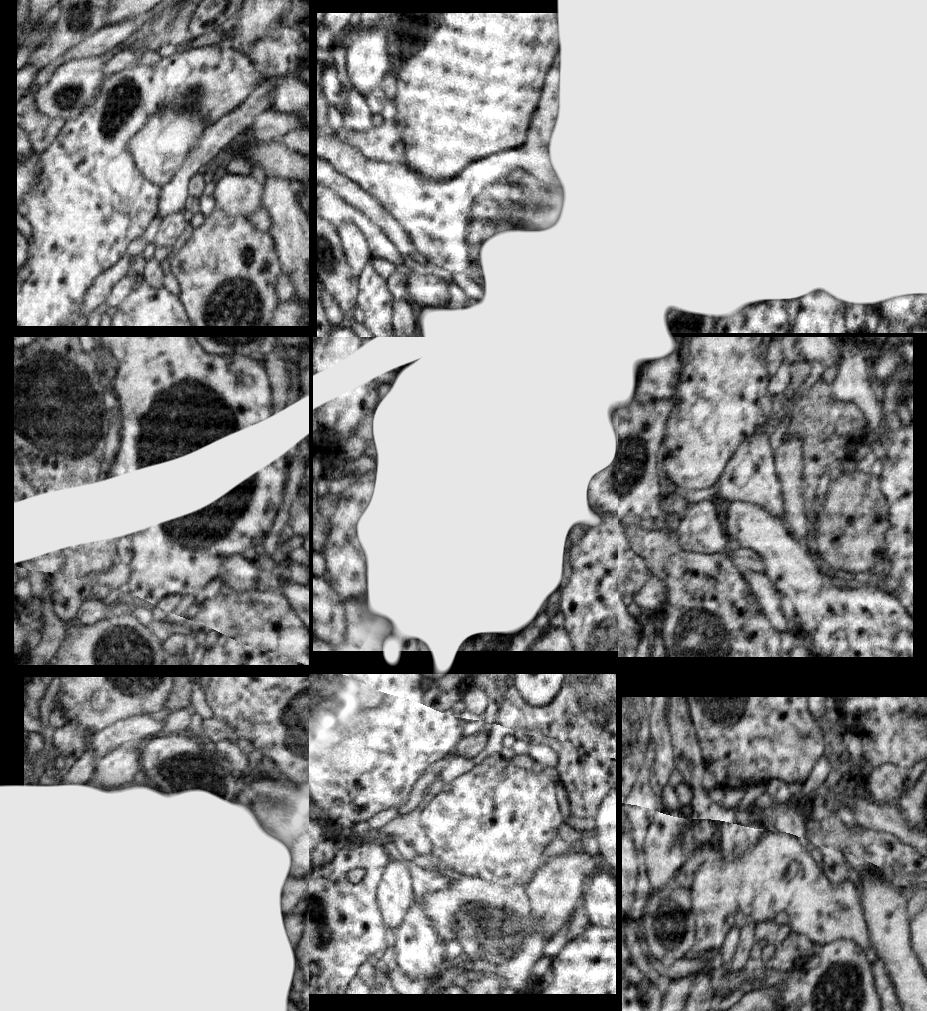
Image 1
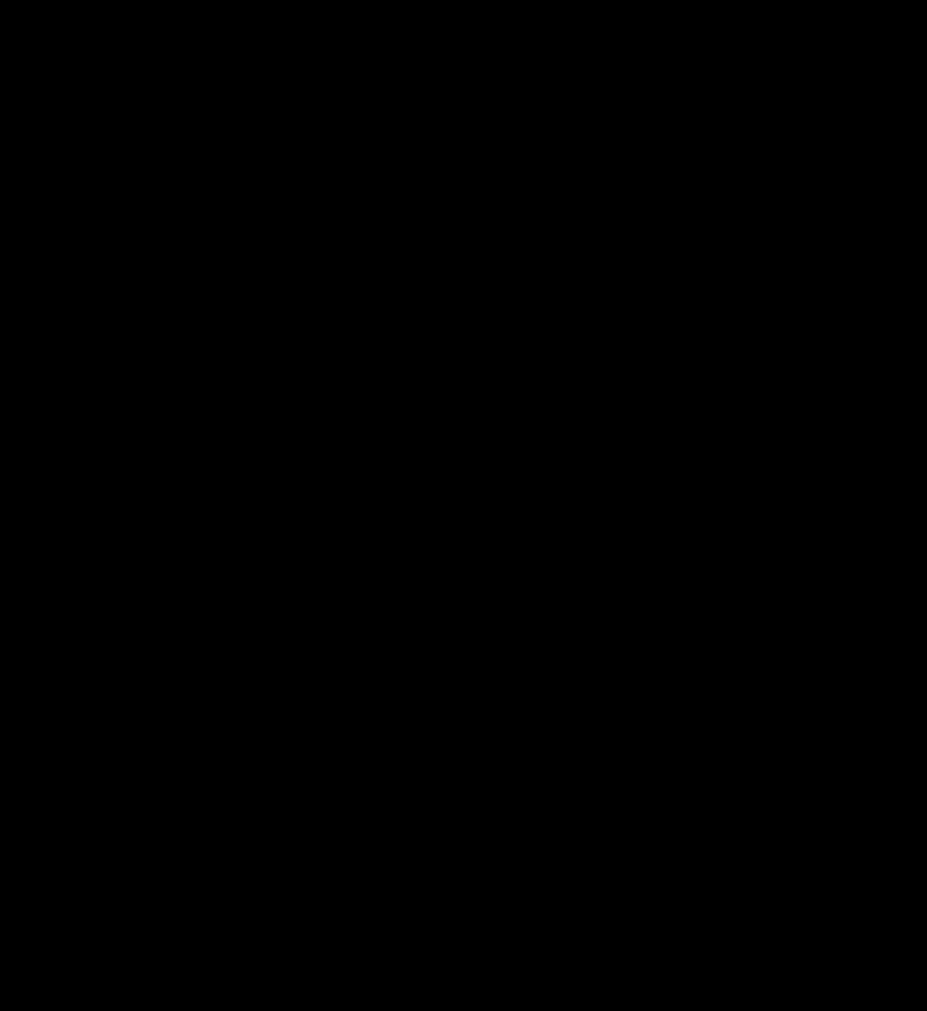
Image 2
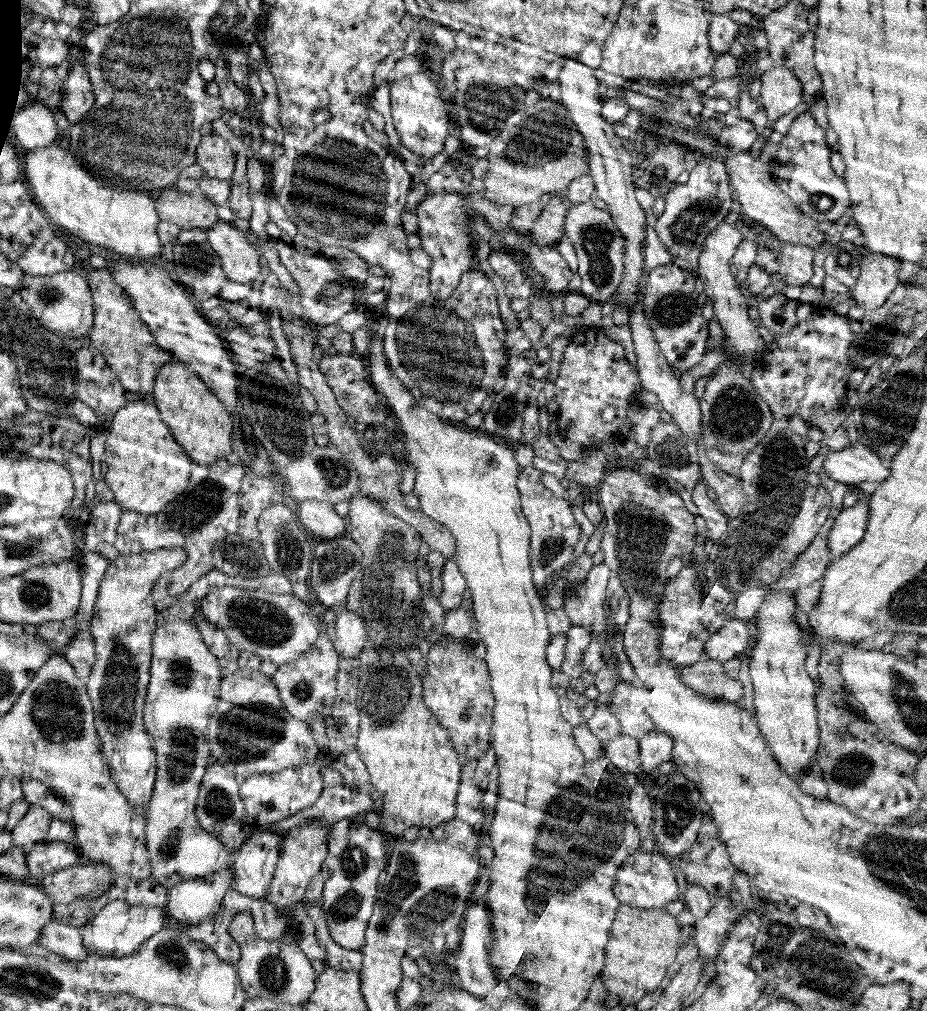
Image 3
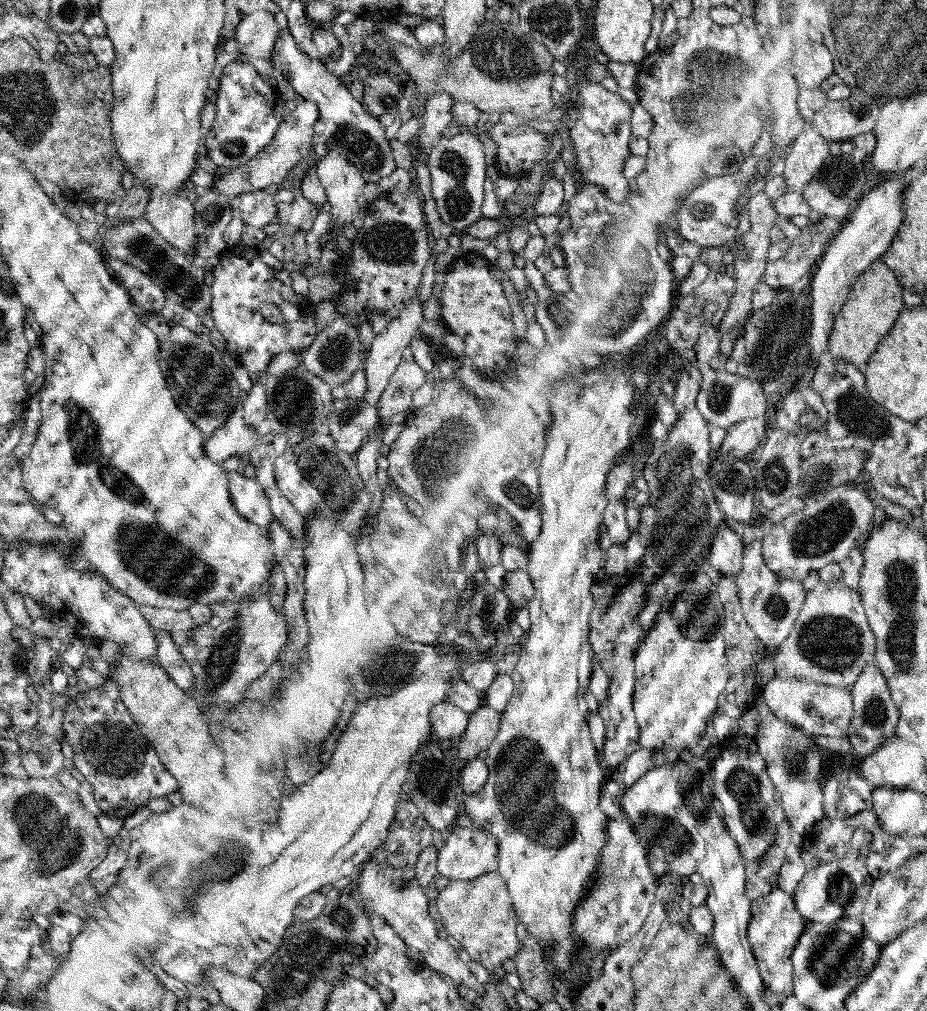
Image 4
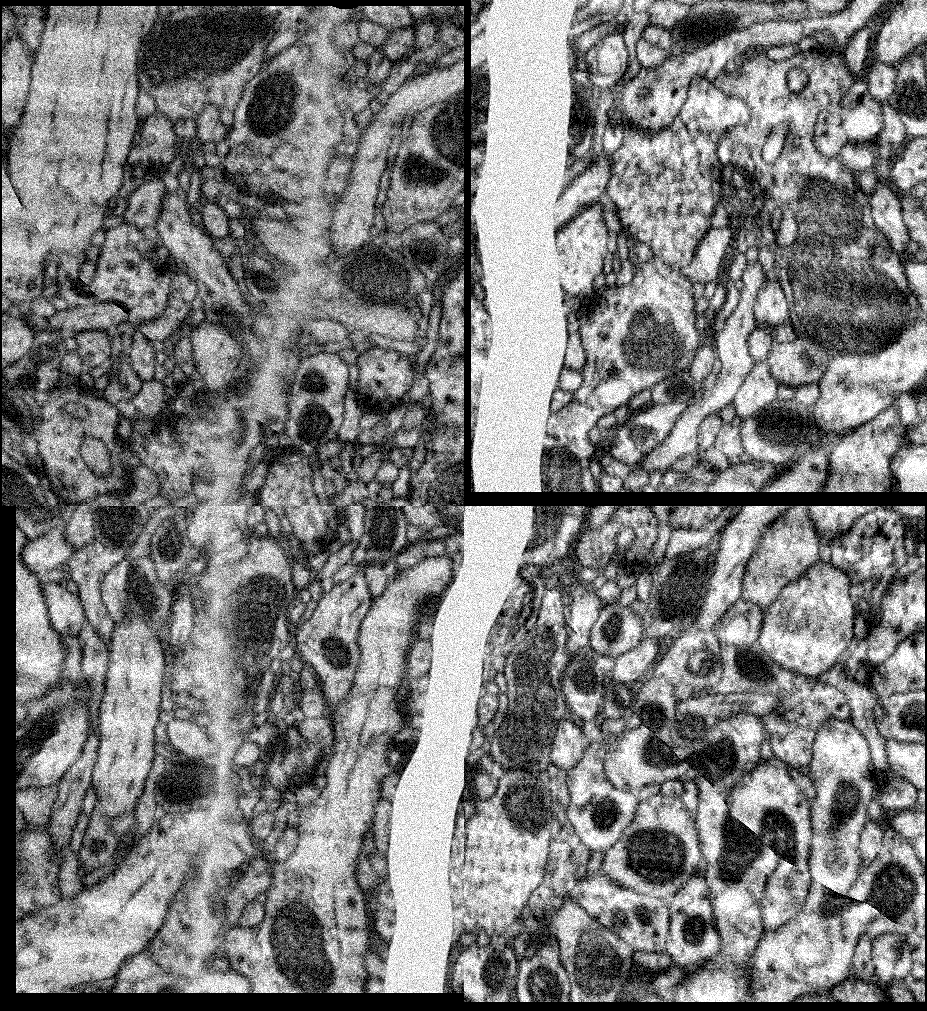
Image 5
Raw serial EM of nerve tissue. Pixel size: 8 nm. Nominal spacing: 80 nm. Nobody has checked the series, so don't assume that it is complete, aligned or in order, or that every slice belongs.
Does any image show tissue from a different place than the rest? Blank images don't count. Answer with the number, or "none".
1

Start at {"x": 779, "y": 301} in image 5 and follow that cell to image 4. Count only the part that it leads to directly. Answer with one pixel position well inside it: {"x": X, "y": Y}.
{"x": 812, "y": 64}

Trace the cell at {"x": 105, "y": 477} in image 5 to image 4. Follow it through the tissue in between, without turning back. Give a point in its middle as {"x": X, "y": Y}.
{"x": 242, "y": 281}

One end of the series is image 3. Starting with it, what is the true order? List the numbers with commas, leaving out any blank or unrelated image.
3, 4, 5

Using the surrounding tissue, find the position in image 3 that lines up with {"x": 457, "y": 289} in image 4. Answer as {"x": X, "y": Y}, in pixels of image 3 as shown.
{"x": 610, "y": 363}

